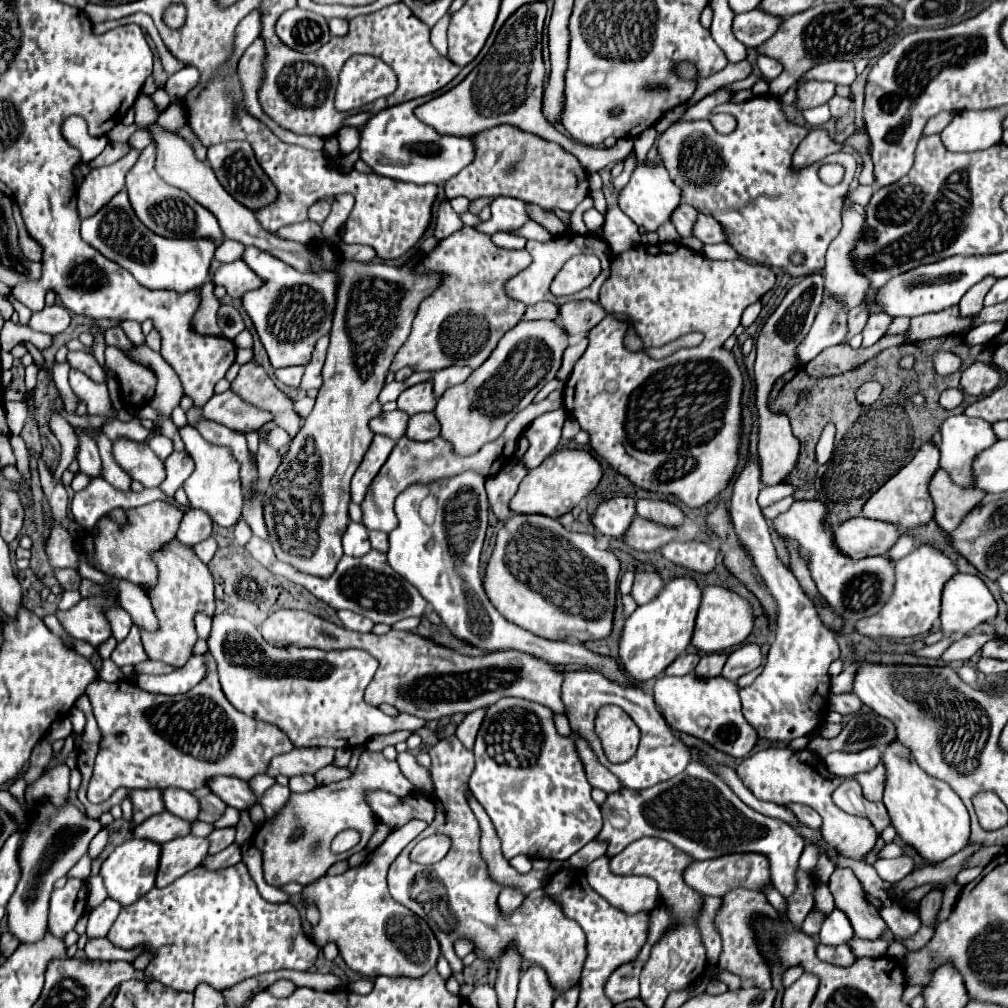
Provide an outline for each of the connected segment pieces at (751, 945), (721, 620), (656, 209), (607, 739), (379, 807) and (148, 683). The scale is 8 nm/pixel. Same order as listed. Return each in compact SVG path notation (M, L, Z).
M737 887L737 889L729 891L727 895L723 895L723 905L721 905L721 909L715 917L715 929L717 929L717 933L721 935L721 941L723 941L723 953L719 955L717 967L721 971L729 971L733 975L739 975L741 979L751 979L753 985L759 987L759 989L769 989L771 987L769 967L767 967L765 959L761 957L761 953L757 949L755 935L751 931L751 919L755 915L779 917L777 911L769 905L769 901L765 899L765 895L761 891Z
M705 587L703 597L701 597L701 607L697 613L695 621L695 631L691 645L701 651L701 653L721 653L727 651L735 645L741 645L753 629L753 615L751 615L751 605L739 597L733 591L727 591L723 587Z
M637 163L629 185L619 193L619 207L637 227L643 227L645 231L655 231L659 225L669 221L671 213L679 205L679 199L681 199L679 187L673 185L673 181L669 179L669 173L663 165Z
M607 705L599 709L597 735L603 743L605 757L611 763L625 763L639 745L639 727L619 707Z
M369 791L367 801L375 815L385 823L389 829L397 829L405 825L409 819L421 819L431 823L435 817L435 805L425 795L409 795L409 797L393 797L381 791Z
M193 655L181 669L169 675L139 675L137 685L151 693L185 693L207 677L207 665L203 655Z

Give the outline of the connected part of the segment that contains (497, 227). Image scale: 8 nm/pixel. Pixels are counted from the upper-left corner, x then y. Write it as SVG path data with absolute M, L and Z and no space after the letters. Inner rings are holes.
M497 197L493 201L493 217L489 221L479 221L475 225L481 233L495 233L495 231L509 231L519 229L527 221L525 203L513 197Z

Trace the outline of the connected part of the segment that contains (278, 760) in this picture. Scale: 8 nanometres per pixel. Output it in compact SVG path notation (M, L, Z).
M293 749L289 753L277 755L271 761L267 773L271 777L277 777L277 775L293 777L293 775L305 775L305 773L313 775L325 765L329 765L333 761L333 755L335 755L333 749Z

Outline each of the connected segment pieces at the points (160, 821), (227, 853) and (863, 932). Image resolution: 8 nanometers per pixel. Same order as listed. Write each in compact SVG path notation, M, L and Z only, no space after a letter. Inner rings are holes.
M159 813L155 817L149 817L143 825L137 825L133 829L135 837L151 839L155 843L167 843L173 841L175 837L183 837L191 833L193 821L183 821L181 817L175 817L171 813Z
M233 843L233 845L229 845L227 849L223 849L217 855L207 855L201 865L205 869L223 869L223 867L237 865L239 861L241 861L241 851L239 851L239 845Z
M839 869L829 879L829 889L835 897L835 907L847 913L855 937L877 941L889 931L879 911L865 901L863 887L851 869Z

